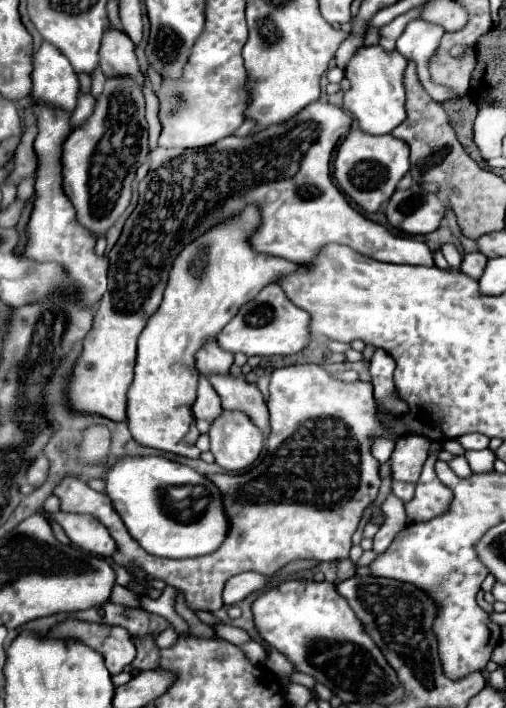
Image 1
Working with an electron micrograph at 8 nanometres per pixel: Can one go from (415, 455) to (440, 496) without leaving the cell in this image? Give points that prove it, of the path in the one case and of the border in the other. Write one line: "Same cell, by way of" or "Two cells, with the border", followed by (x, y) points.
Two cells, with the border (416, 484), (419, 481), (422, 472), (422, 467), (428, 458), (428, 454)

